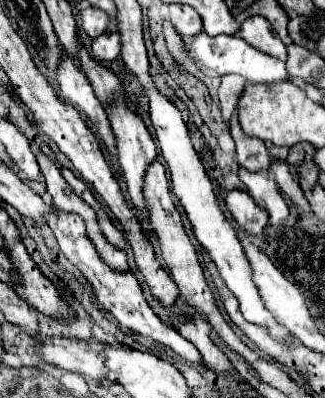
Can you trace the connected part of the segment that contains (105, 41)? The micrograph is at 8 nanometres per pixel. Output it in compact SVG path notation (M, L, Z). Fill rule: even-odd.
M104 32L92 40L92 56L100 62L112 62L120 56L120 38L116 32Z

